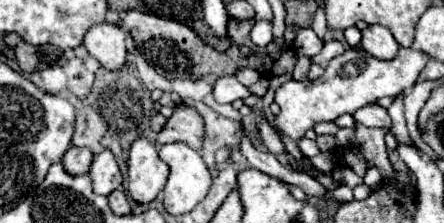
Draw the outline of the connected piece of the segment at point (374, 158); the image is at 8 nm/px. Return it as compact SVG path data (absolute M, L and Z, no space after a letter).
M356 121L356 145L360 147L368 165L376 165L382 175L384 175L384 171L394 171L388 161L388 155L386 155L384 135L386 135L384 129L370 129Z

